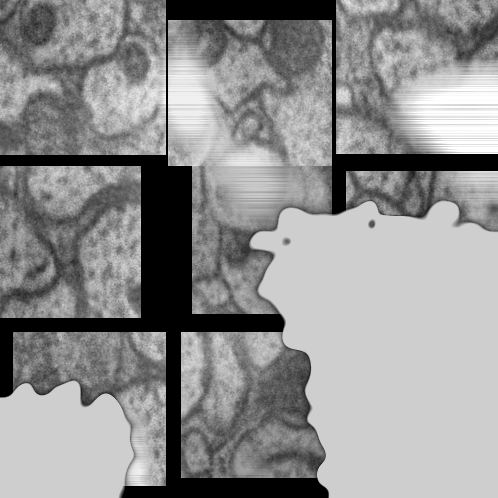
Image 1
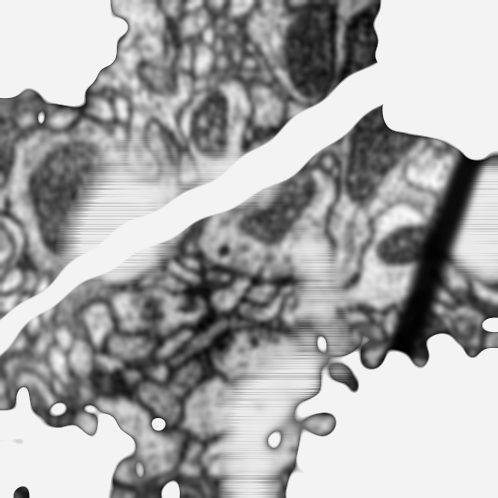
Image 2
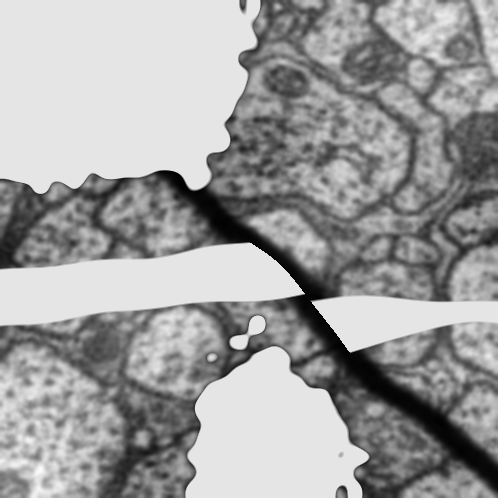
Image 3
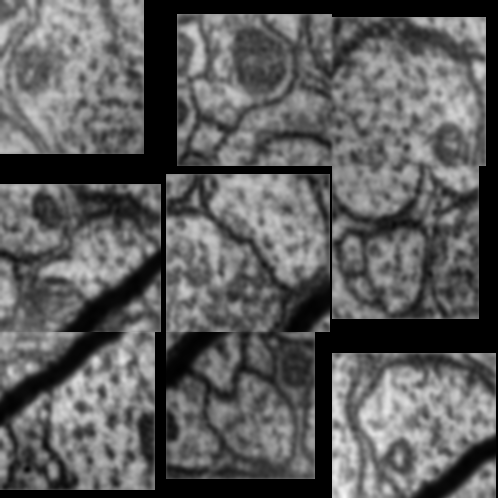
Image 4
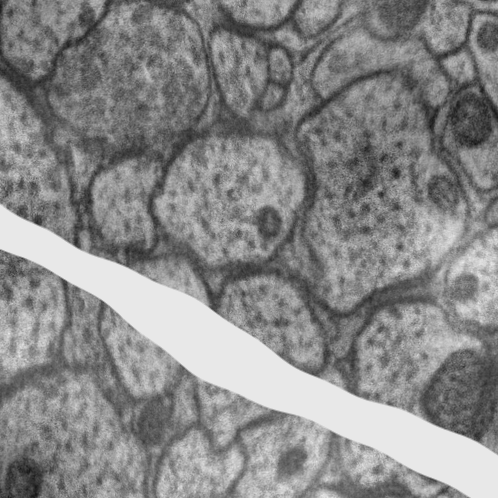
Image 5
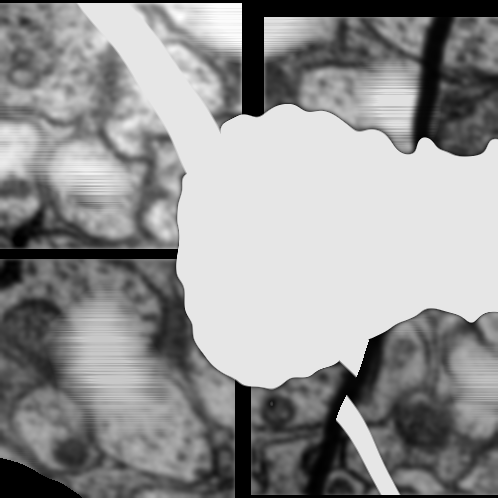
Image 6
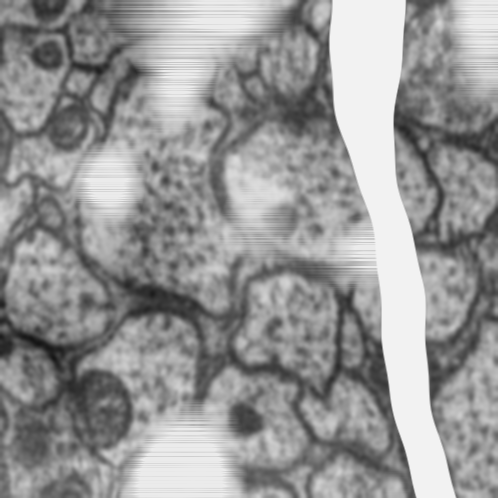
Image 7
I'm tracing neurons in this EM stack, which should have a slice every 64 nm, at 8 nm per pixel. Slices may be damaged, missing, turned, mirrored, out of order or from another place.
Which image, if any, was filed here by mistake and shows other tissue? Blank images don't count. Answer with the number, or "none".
2

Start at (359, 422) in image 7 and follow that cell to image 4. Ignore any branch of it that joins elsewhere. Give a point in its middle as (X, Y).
(260, 423)

